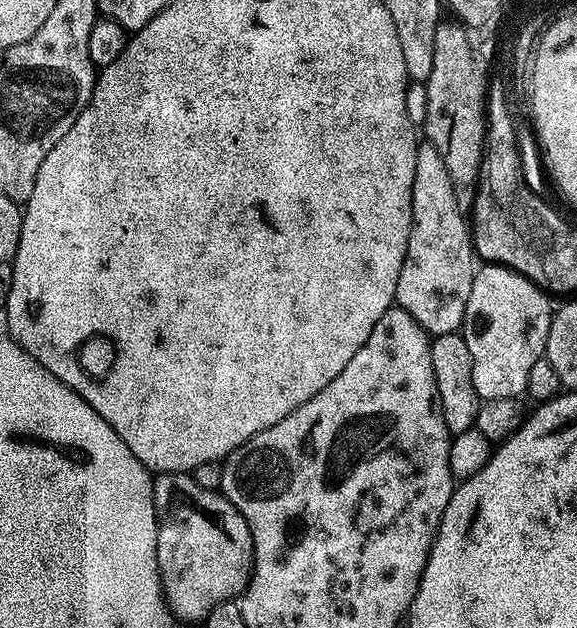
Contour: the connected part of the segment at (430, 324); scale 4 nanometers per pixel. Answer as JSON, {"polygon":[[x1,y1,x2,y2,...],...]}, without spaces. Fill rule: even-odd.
{"polygon":[[428,141,419,142,418,152,416,153,416,177,412,181,412,229,408,237,408,253,404,257,404,265,400,269,400,281,396,281,396,293,394,301,397,306,406,310,418,324,425,329,426,334,431,337,440,335,455,334,461,328,464,321,464,313,468,309,468,296,472,293,472,285,474,284,474,276,476,274,476,252,472,242,472,231,468,226,468,219,464,216,464,209,458,204,458,194,454,191,454,182,452,177,448,177,448,165,444,165,444,157,440,157,440,153]]}

